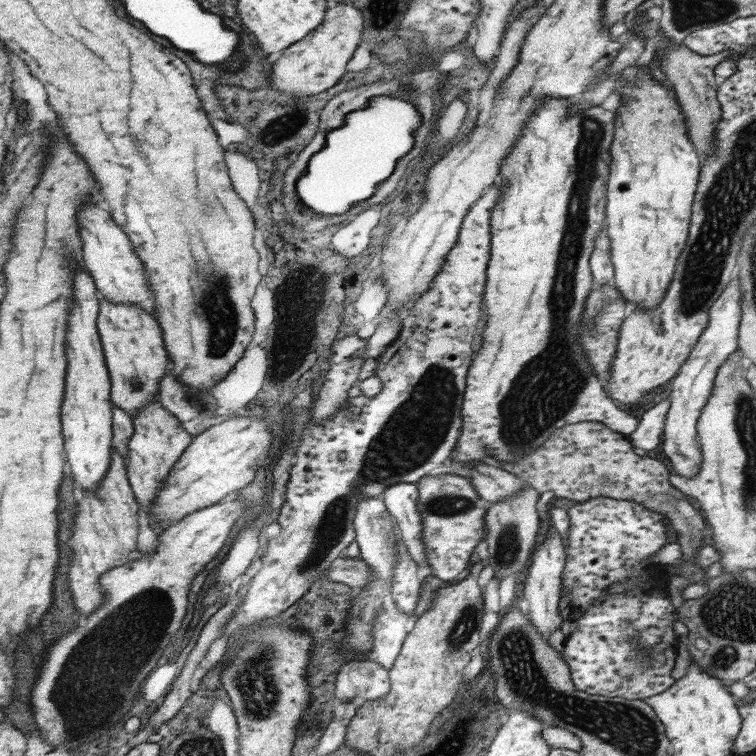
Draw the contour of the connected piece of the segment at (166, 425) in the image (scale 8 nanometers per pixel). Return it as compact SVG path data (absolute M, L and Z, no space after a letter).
M153 400L147 408L143 408L134 420L135 434L129 442L129 461L126 462L131 486L141 502L142 510L149 514L153 510L157 494L163 490L175 464L186 454L194 436L189 434L183 422L169 411L160 400Z

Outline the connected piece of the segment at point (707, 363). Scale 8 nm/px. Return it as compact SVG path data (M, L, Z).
M733 276L725 286L723 292L717 296L715 302L708 310L707 326L699 335L695 346L691 348L689 356L671 380L669 406L663 425L664 440L661 444L662 451L672 464L675 475L680 478L693 477L699 471L702 462L702 450L695 444L696 420L702 406L709 398L713 388L713 380L717 370L722 366L725 358L736 351L738 326L741 320L741 290L739 280Z

